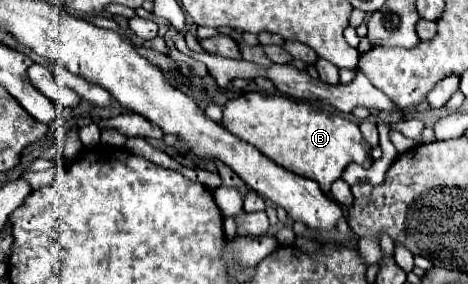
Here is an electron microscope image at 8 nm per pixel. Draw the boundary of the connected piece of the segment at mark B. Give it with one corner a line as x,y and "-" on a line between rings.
250,91
224,105
224,127
252,143
284,169
318,181
324,193
330,193
330,185
340,179
348,163
360,163
364,167
370,167
372,163
372,147
362,137
356,121
330,113
308,101

